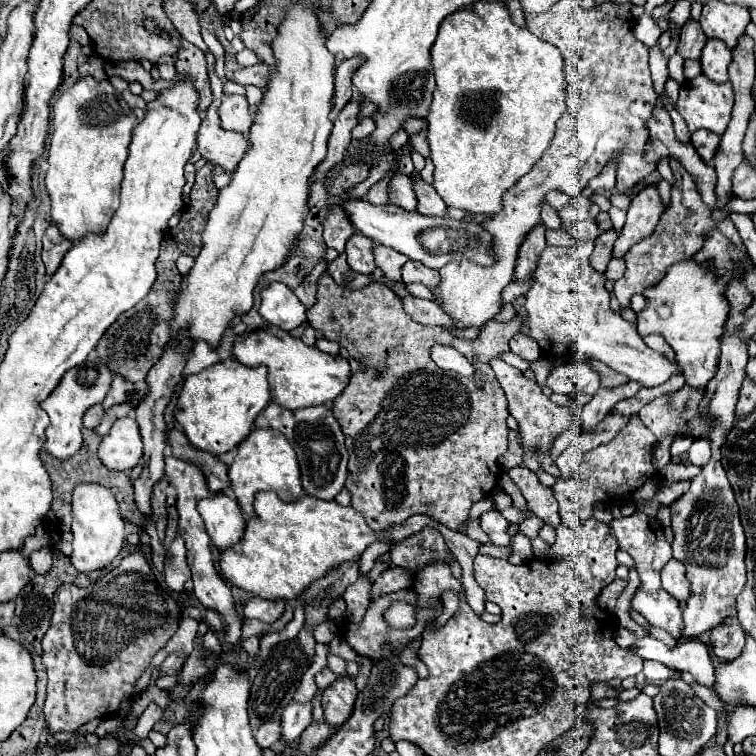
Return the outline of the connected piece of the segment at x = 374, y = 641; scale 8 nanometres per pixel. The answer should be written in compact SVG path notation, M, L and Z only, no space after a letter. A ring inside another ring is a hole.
M411 588L411 590L401 590L401 592L387 594L387 596L383 596L383 598L373 600L373 602L369 604L369 608L367 608L367 614L365 614L363 622L361 622L361 624L351 624L351 622L347 622L347 624L341 628L341 636L349 642L349 646L351 646L359 656L365 656L365 658L371 658L371 660L379 660L381 656L385 656L385 652L383 652L383 646L385 646L385 644L391 644L391 646L395 646L395 648L399 648L399 644L401 644L401 646L409 644L413 638L421 636L421 632L425 630L425 624L429 622L429 618L433 620L433 618L435 618L435 616L439 616L441 612L443 612L443 608L441 608L441 606L439 606L439 608L435 608L435 610L419 608L419 606L417 606L417 594L415 594L415 590L413 590L413 588ZM393 602L409 602L409 604L413 604L413 606L415 606L415 610L417 610L415 620L417 620L417 622L415 622L415 626L413 626L413 628L409 628L409 630L393 630L391 626L387 626L387 624L385 624L383 612L385 612Z

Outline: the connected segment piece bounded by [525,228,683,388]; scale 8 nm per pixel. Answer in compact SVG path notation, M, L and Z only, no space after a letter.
M546 230L546 248L539 258L535 282L529 290L525 308L529 316L529 332L539 342L543 352L555 352L555 348L567 348L583 354L585 358L599 360L625 374L629 380L641 386L659 386L671 376L683 374L679 362L651 350L637 334L635 326L623 320L609 308L609 292L605 288L605 276L589 266L589 256L581 246L573 246L575 240L565 230Z

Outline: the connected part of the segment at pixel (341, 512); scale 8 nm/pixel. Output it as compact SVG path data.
M259 492L255 498L255 518L247 520L243 540L233 548L219 554L221 570L227 580L259 598L267 600L293 600L311 582L323 578L329 570L343 562L357 562L363 550L377 541L400 542L405 536L413 536L425 526L437 528L449 550L457 556L461 564L461 586L465 588L465 598L475 614L485 612L485 596L473 578L473 560L479 554L479 542L471 540L467 534L453 532L433 516L415 514L403 524L392 526L388 531L369 534L369 526L363 514L357 514L351 506L341 506L335 500L319 500L309 494L301 496L297 502L281 502L273 492Z

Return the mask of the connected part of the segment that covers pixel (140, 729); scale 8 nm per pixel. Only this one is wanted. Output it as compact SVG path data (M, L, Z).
M149 704L149 708L139 716L139 722L137 722L133 734L135 734L137 738L147 738L149 730L151 730L153 724L161 718L161 714L163 714L163 710L161 710L157 704Z

